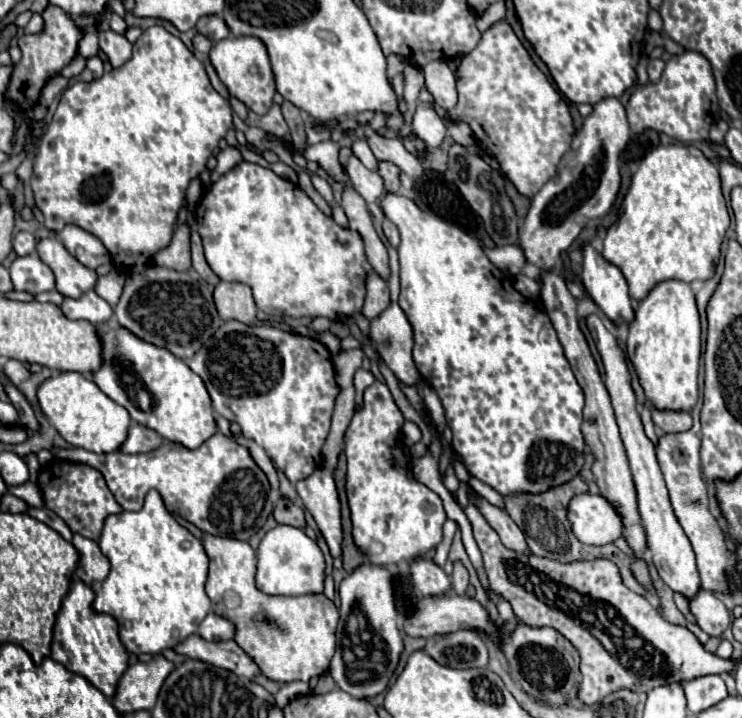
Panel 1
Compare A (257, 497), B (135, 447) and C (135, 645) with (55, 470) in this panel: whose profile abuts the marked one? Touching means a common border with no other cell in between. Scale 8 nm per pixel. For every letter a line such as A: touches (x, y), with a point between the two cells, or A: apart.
A: touches (101, 475)
B: apart
C: touches (104, 521)

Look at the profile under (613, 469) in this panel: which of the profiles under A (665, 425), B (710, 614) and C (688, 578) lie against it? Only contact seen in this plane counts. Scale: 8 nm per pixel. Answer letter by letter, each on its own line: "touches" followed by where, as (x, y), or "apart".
A: apart
B: apart
C: touches (628, 464)

